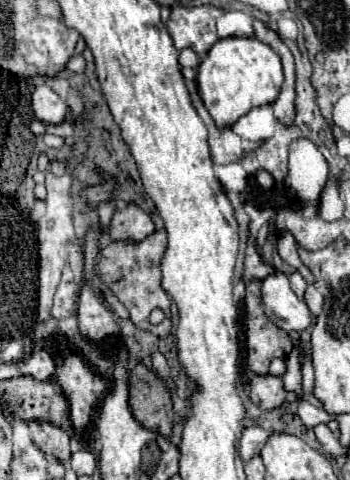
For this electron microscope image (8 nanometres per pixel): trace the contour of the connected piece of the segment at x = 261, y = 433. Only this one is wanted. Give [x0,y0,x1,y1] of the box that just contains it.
[239,427,269,461]

